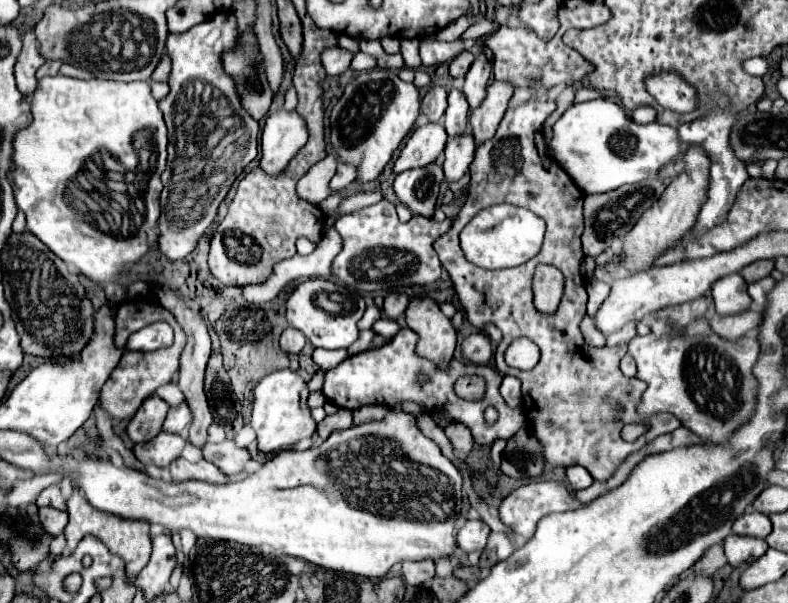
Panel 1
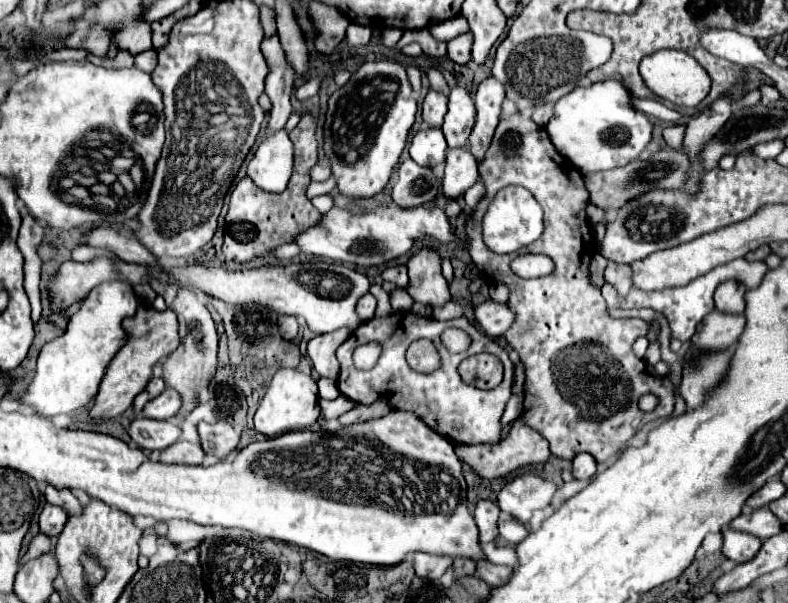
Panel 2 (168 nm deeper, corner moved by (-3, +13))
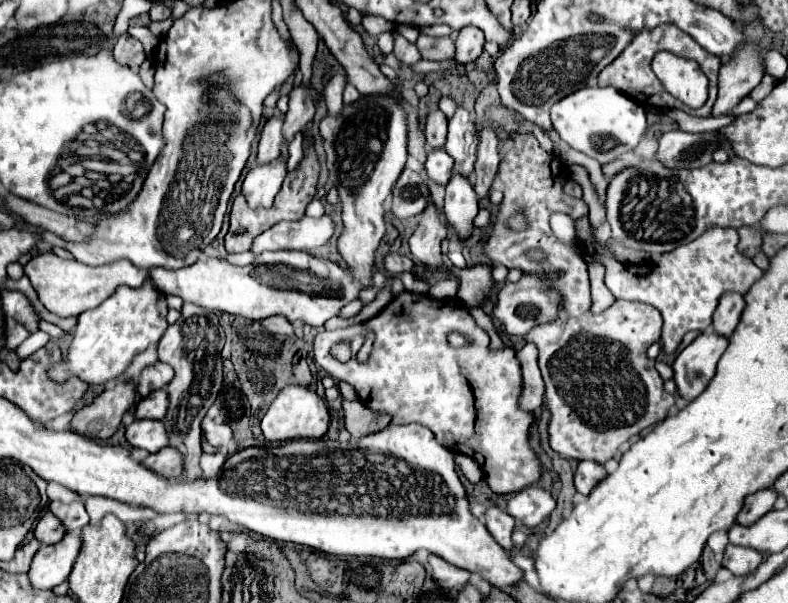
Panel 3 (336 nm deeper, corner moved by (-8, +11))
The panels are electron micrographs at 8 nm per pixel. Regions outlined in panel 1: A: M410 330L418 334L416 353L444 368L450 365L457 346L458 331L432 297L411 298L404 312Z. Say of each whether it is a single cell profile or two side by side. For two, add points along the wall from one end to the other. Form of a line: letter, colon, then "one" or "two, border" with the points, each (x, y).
A: one

